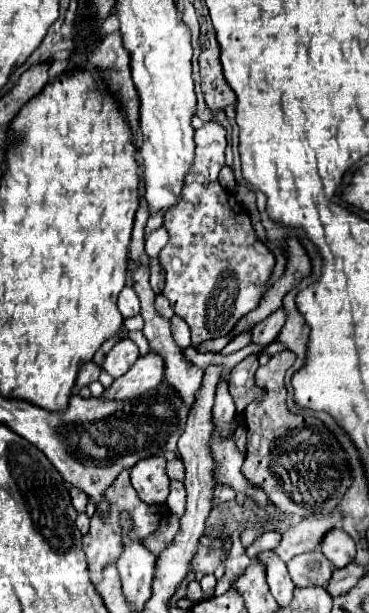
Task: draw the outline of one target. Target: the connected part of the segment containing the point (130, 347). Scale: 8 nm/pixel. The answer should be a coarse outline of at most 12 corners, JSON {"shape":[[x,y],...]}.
{"shape":[[121,339],[107,353],[103,369],[113,377],[139,359],[137,345]]}

